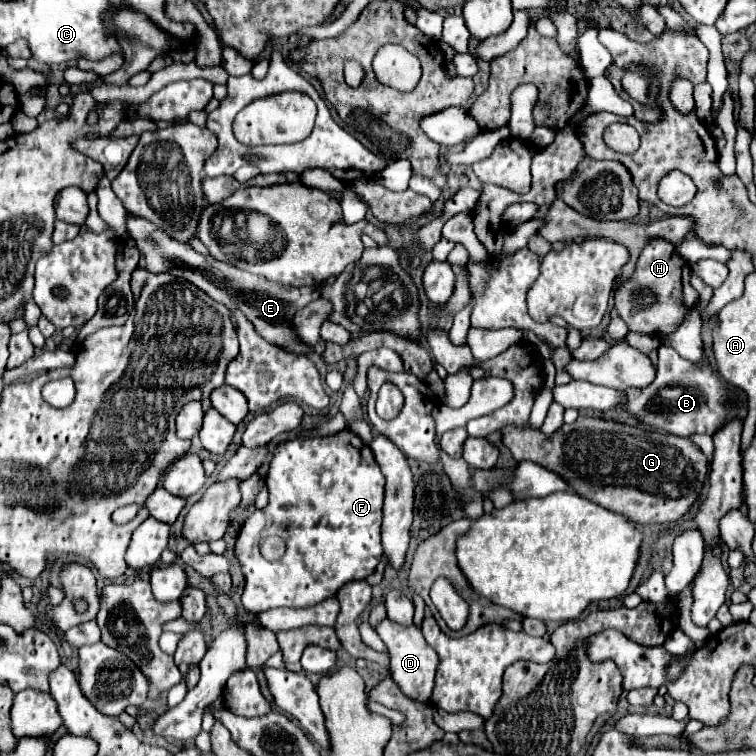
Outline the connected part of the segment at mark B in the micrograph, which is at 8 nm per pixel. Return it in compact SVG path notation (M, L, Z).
M660 345L658 349L658 371L652 385L646 389L628 389L630 401L626 409L638 417L646 427L674 433L678 437L692 437L694 433L712 435L722 427L730 407L726 399L732 397L732 391L718 381L718 375L710 369L708 363L692 363L676 355L672 347Z

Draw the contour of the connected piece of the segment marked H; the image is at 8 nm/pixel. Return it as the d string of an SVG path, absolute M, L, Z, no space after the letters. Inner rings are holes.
M650 239L646 247L642 249L636 269L618 285L614 291L614 307L618 315L626 321L628 329L632 333L642 333L642 335L652 335L652 337L668 337L674 333L680 323L684 321L686 313L698 303L698 291L690 285L690 265L678 255L676 245L666 241L666 239ZM648 287L650 291L656 293L656 303L646 307L640 313L632 313L632 291Z

